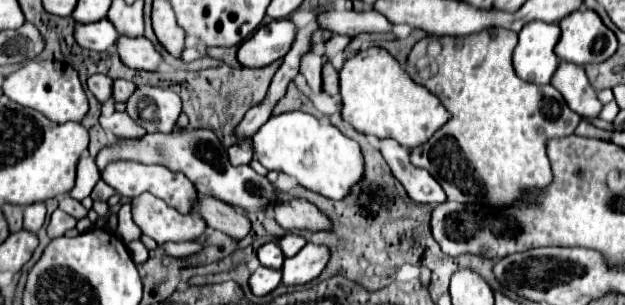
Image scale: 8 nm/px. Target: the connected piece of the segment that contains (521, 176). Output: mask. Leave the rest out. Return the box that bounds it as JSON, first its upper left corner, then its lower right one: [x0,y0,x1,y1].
[404,27,580,207]

